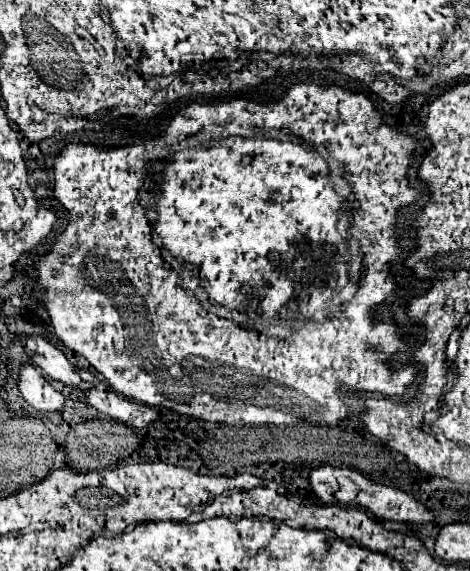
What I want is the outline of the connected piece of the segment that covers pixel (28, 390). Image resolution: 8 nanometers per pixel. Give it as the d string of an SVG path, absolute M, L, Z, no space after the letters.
M25 364L19 374L19 390L25 402L41 412L61 412L65 408L65 396L55 390L31 364Z

